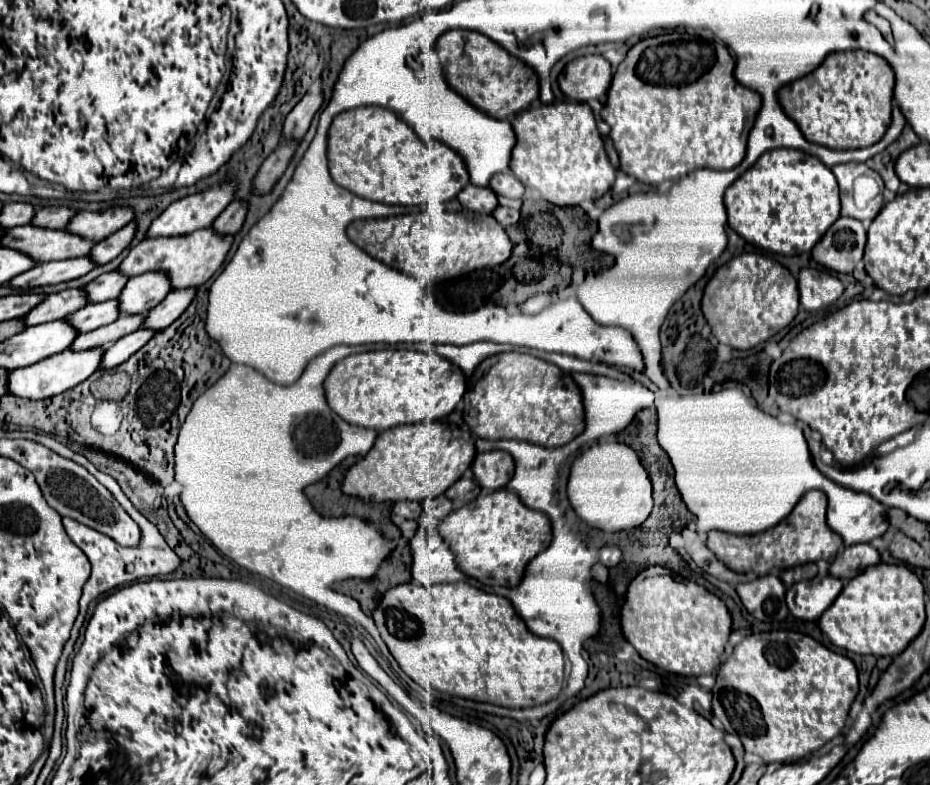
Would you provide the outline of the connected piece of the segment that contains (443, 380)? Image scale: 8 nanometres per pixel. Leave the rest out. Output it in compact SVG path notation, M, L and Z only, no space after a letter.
M375 350L375 352L363 352L343 358L333 366L333 370L327 376L325 392L327 402L333 412L337 412L343 420L355 426L373 428L377 432L389 430L399 424L415 424L423 420L437 420L443 416L449 416L455 406L461 402L467 388L467 378L463 370L447 358L435 354L435 352L419 352L419 350Z

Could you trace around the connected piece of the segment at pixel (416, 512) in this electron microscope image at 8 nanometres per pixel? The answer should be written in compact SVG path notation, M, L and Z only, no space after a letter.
M411 500L395 502L393 514L401 516L401 518L415 518L417 520L423 514L423 506L421 506L421 502L411 502Z

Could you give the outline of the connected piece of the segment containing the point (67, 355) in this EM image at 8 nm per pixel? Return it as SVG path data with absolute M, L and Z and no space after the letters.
M93 348L93 350L65 350L61 354L53 354L33 366L27 368L17 368L9 374L9 390L15 396L21 398L33 398L33 400L41 400L41 398L51 398L55 394L61 394L77 384L81 384L83 380L87 380L91 374L95 374L101 366L101 358L103 358L105 348Z

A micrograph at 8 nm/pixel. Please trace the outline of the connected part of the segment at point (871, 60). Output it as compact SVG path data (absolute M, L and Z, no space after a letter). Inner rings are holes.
M865 50L847 52L829 54L817 70L779 90L781 108L799 126L803 136L833 150L871 146L883 138L891 124L895 74L889 62ZM847 52L851 52L851 62L845 56Z

